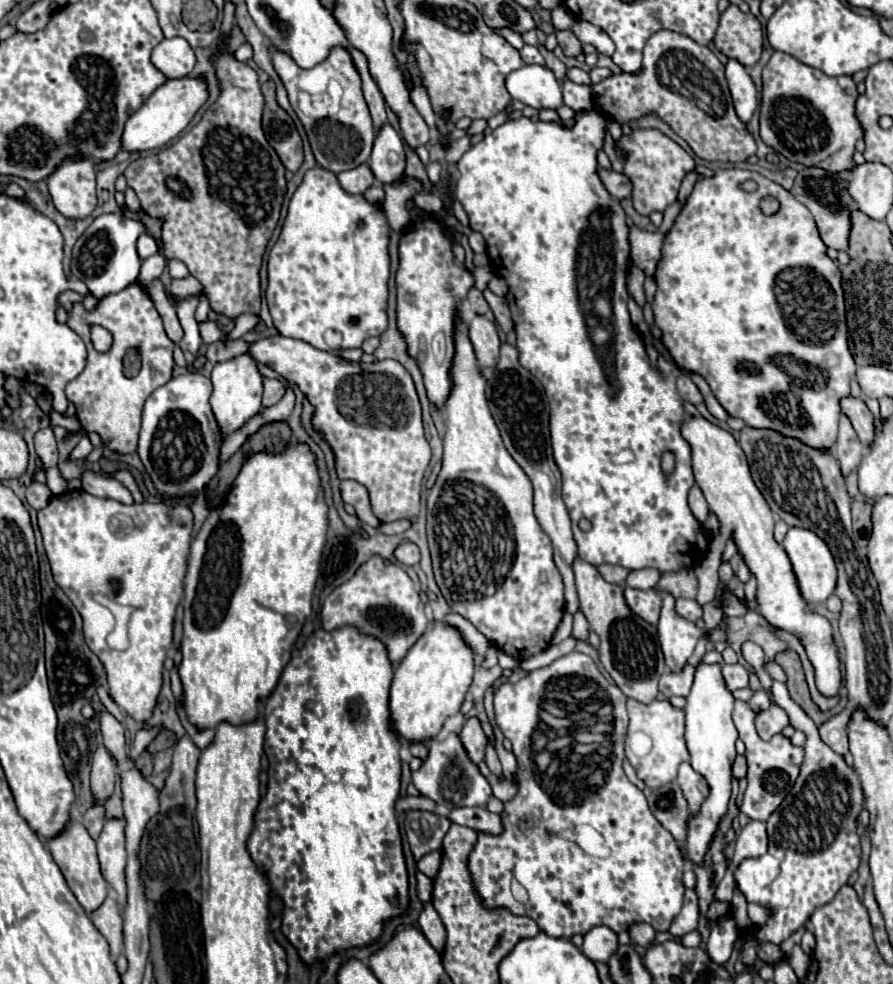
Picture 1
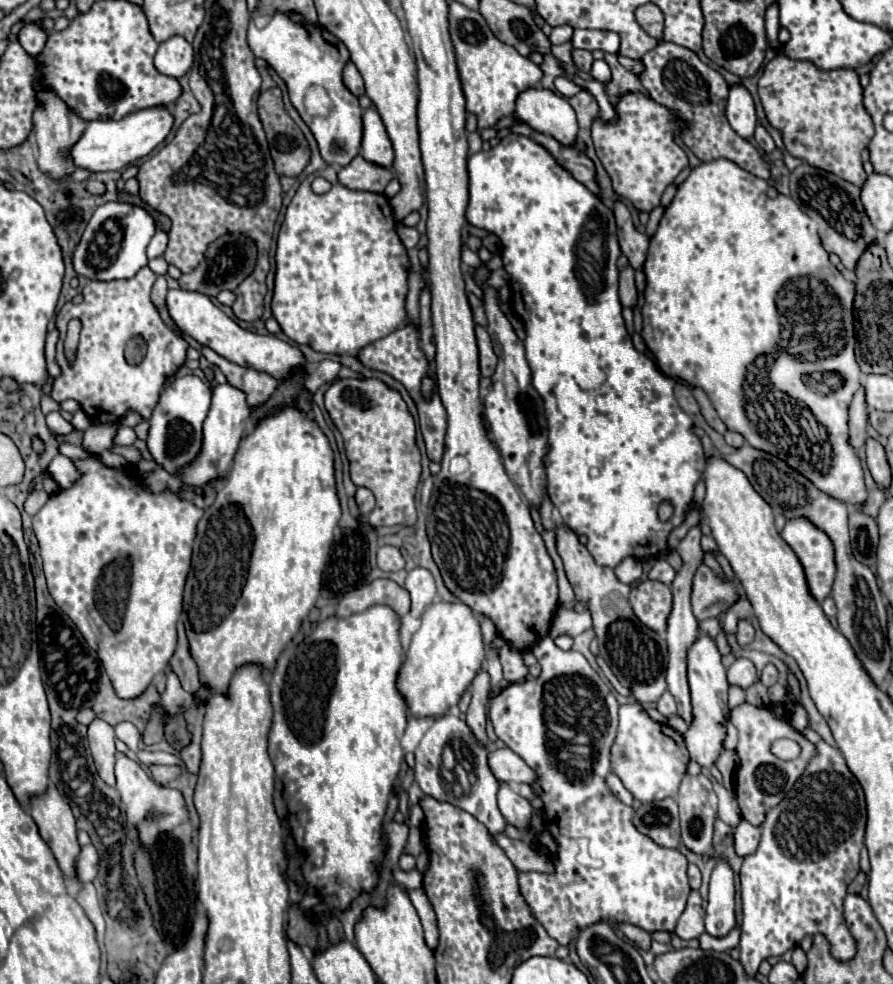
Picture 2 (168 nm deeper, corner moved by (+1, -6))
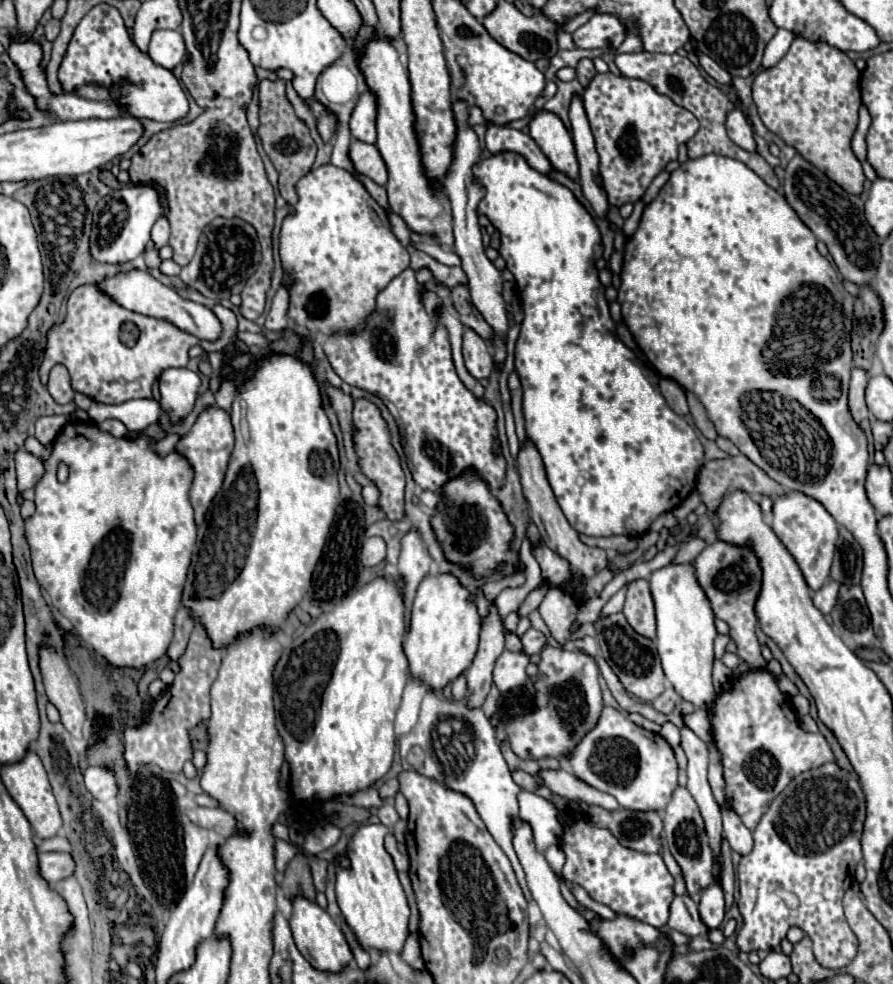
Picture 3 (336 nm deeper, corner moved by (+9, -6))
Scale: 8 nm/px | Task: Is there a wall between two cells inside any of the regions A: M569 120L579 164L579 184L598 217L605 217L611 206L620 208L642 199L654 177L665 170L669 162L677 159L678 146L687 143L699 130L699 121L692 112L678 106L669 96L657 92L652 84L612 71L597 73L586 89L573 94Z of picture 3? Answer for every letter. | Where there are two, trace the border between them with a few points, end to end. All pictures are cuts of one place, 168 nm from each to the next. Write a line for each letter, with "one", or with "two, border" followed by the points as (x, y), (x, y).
A: two, border (581, 92), (584, 111), (597, 151), (601, 187), (610, 206)

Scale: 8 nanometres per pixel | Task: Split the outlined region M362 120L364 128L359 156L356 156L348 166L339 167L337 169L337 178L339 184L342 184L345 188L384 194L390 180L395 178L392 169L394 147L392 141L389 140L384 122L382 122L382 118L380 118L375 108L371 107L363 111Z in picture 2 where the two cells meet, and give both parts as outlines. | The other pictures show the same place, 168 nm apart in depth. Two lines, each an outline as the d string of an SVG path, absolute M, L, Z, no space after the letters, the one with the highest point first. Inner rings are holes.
M375 108L363 111L363 136L359 155L371 164L381 168L392 169L394 161L394 147L389 140L388 132L382 118Z
M359 155L348 166L337 169L337 178L345 188L384 194L390 180L395 178L395 173L393 169L367 162Z

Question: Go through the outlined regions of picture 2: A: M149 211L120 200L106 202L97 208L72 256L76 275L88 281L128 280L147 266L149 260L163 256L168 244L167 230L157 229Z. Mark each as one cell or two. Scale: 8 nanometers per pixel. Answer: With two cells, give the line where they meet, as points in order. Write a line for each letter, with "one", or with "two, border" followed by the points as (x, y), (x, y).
A: two, border (156, 228), (145, 250), (148, 261)

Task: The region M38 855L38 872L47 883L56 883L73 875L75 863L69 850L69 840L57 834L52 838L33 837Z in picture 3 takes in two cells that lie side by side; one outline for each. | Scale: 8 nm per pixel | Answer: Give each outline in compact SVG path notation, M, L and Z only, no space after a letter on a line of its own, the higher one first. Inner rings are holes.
M61 833L57 834L52 838L44 838L41 839L36 835L33 837L33 841L35 841L36 851L37 853L41 852L69 852L72 848L69 840L61 835Z
M41 852L38 855L38 872L47 883L56 883L73 875L74 860L69 852Z

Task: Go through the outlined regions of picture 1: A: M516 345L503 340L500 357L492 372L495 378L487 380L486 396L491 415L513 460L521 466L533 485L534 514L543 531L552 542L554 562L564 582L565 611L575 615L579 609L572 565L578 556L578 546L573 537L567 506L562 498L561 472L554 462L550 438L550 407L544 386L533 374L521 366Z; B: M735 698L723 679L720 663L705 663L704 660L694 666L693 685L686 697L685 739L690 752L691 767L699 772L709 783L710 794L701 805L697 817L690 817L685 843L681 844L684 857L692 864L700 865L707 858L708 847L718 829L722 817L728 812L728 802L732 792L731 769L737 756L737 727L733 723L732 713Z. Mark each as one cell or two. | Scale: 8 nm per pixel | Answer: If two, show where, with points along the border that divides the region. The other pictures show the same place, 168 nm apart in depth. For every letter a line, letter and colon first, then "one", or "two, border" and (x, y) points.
A: one
B: one

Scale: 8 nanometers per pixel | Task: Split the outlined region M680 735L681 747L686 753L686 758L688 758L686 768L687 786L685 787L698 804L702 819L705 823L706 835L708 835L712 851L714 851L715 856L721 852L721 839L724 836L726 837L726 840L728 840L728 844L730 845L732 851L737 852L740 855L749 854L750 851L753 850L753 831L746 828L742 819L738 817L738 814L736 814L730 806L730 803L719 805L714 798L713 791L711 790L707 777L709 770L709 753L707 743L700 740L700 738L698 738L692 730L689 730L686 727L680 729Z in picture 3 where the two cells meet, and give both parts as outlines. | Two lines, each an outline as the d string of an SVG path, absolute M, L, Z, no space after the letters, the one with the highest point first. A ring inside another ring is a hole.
M680 729L681 747L686 753L688 764L687 786L690 795L696 800L702 819L705 823L706 835L715 856L721 852L723 825L721 805L717 804L708 780L709 753L707 743L700 740L692 730Z
M730 803L721 805L721 820L723 836L728 840L731 850L740 855L749 854L753 850L753 831L746 828Z

